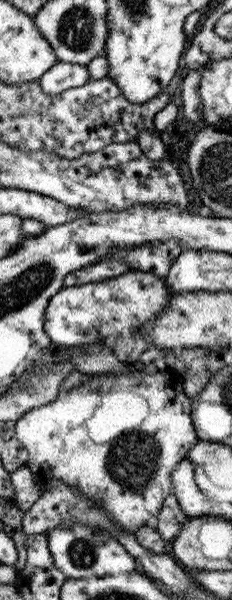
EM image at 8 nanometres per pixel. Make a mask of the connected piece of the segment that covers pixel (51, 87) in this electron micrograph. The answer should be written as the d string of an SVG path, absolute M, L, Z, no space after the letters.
M57 62L37 79L46 95L56 95L65 89L85 85L89 80L87 66L67 62Z

